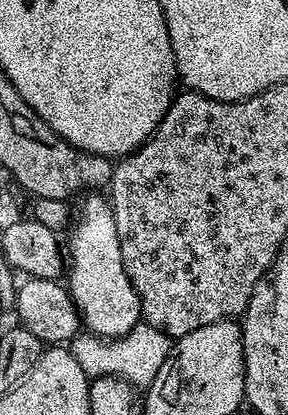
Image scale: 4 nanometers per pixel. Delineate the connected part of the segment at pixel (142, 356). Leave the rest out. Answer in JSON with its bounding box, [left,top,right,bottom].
[68,323,171,387]

